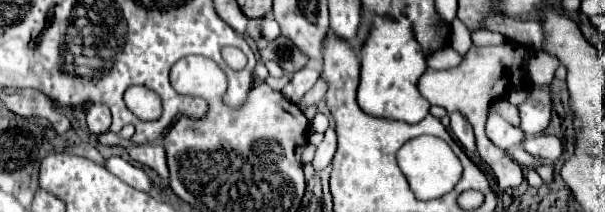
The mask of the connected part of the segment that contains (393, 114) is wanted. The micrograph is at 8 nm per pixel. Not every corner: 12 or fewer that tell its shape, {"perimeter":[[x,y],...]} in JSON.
{"perimeter":[[377,21],[361,53],[359,107],[419,123],[427,69],[409,21]]}

